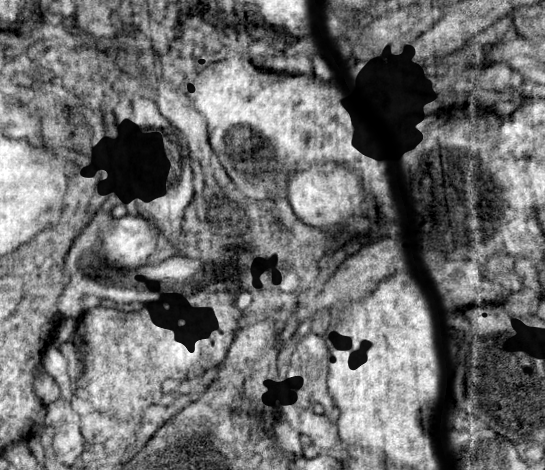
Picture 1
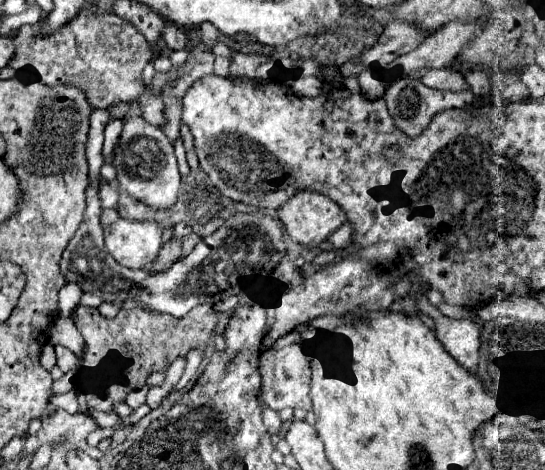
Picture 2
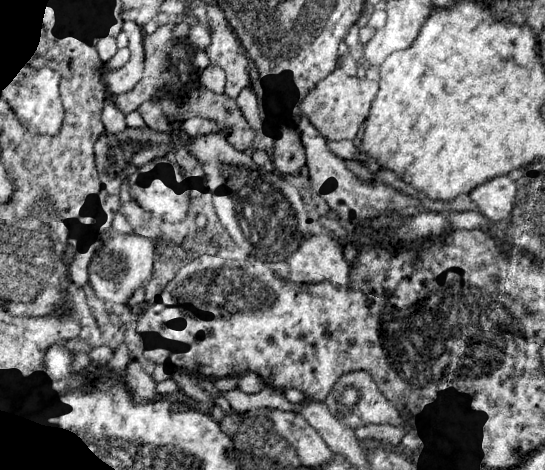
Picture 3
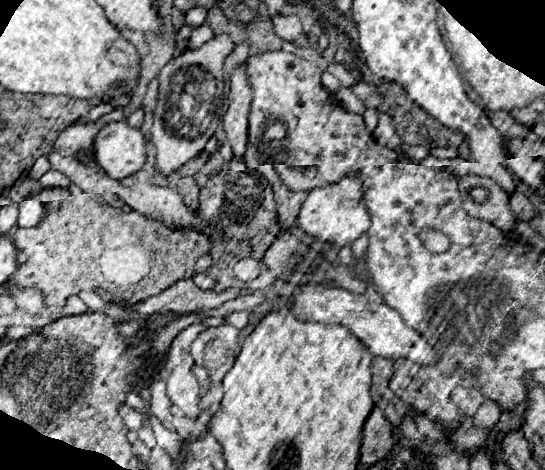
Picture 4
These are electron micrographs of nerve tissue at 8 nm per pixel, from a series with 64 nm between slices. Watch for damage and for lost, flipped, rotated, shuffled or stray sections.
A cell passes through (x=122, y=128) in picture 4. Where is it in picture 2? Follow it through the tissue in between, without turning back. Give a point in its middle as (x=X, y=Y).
(x=136, y=244)

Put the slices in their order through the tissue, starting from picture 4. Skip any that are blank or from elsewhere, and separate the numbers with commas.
4, 1, 2, 3

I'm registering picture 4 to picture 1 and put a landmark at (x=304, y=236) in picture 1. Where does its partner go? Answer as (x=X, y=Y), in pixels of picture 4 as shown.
(x=288, y=244)

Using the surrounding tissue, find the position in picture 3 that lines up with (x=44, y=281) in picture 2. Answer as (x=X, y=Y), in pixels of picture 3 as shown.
(x=81, y=121)

